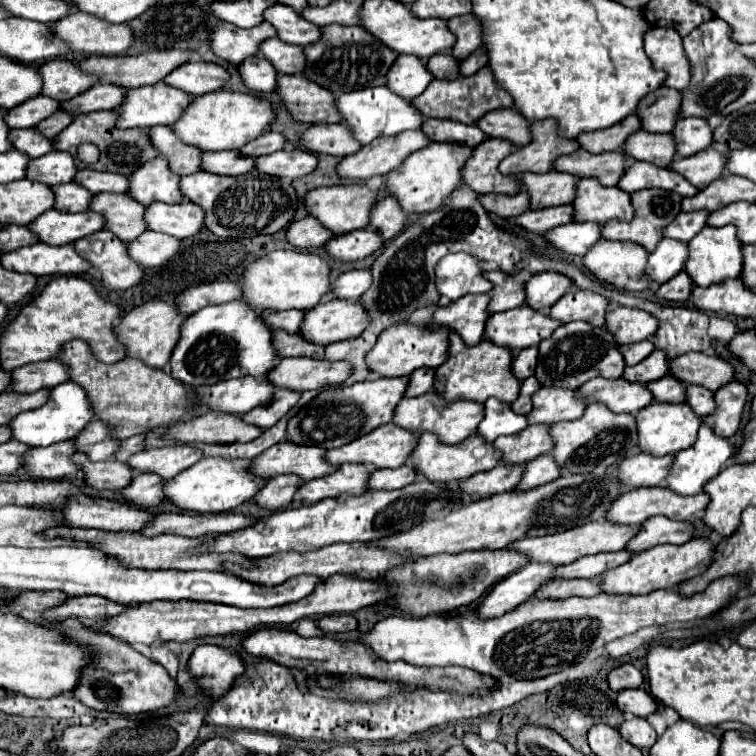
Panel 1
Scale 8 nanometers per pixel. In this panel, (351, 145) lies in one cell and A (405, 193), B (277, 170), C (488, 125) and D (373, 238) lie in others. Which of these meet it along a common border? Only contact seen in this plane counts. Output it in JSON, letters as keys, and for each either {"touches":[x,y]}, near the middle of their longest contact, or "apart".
{"A":"apart","B":{"touches":[309,150]},"C":"apart","D":"apart"}

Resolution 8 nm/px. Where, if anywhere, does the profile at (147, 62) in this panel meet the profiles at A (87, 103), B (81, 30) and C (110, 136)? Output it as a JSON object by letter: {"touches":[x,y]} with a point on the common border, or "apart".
{"A":{"touches":[114,83]},"B":{"touches":[104,55]},"C":"apart"}

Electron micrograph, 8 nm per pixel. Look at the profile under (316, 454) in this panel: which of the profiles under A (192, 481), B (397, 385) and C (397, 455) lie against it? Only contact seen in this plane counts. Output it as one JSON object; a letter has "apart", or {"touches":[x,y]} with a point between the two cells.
{"A":{"touches":[256,474]},"B":{"touches":[307,445]},"C":{"touches":[328,459]}}

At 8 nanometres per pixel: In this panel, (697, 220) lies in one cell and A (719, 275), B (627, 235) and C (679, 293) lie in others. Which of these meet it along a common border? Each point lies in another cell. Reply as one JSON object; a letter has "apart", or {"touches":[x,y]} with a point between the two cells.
{"A":{"touches":[698,232]},"B":{"touches":[668,224]},"C":"apart"}

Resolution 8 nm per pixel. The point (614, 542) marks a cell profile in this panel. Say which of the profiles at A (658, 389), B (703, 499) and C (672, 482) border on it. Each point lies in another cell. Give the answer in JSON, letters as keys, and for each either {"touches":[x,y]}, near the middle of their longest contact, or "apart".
{"A":"apart","B":{"touches":[622,523]},"C":"apart"}

